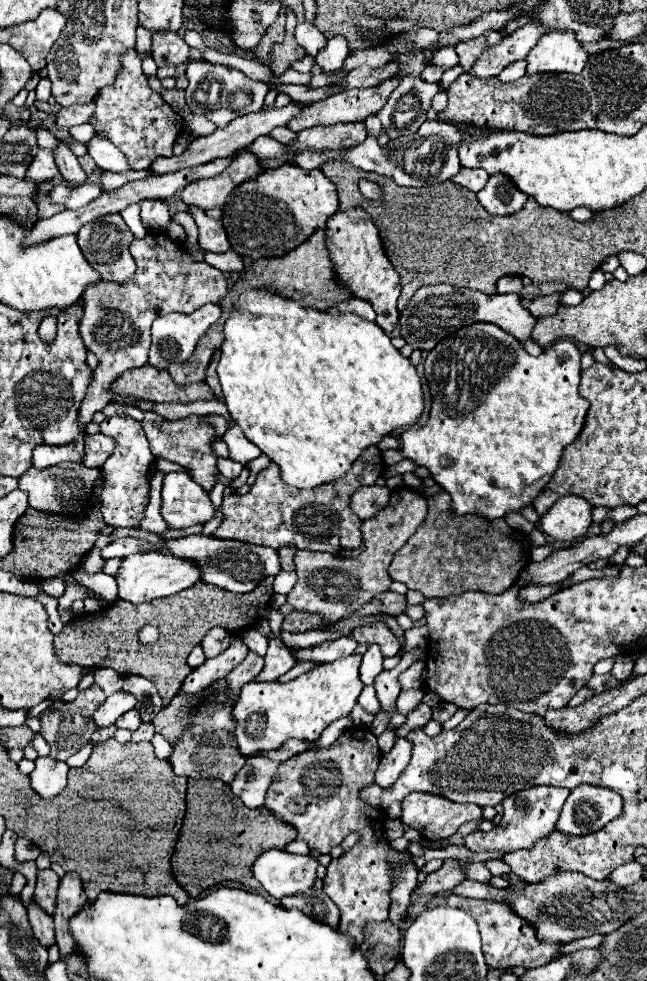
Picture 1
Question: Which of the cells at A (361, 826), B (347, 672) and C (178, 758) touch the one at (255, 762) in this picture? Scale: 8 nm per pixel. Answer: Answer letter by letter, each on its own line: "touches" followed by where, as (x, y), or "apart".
A: touches (270, 783)
B: touches (254, 755)
C: touches (238, 772)

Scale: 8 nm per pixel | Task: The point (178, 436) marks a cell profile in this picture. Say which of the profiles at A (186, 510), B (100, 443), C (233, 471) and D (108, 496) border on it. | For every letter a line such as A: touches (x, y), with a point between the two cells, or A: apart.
A: touches (196, 482)
B: apart
C: touches (217, 465)
D: touches (147, 440)

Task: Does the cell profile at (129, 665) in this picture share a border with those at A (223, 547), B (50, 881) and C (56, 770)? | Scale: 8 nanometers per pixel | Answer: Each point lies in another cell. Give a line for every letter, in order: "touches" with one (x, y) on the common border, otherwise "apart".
A: touches (235, 592)
B: apart
C: apart

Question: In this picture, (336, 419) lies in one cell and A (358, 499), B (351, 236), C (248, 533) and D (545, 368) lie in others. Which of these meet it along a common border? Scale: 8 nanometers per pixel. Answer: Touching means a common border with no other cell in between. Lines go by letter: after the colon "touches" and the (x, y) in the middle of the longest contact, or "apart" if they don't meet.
A: apart
B: touches (380, 326)
C: touches (323, 483)
D: touches (405, 428)

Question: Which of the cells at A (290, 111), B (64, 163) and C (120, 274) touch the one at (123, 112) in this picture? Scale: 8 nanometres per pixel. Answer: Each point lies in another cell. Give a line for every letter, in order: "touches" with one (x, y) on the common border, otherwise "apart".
A: touches (160, 157)
B: apart
C: apart

